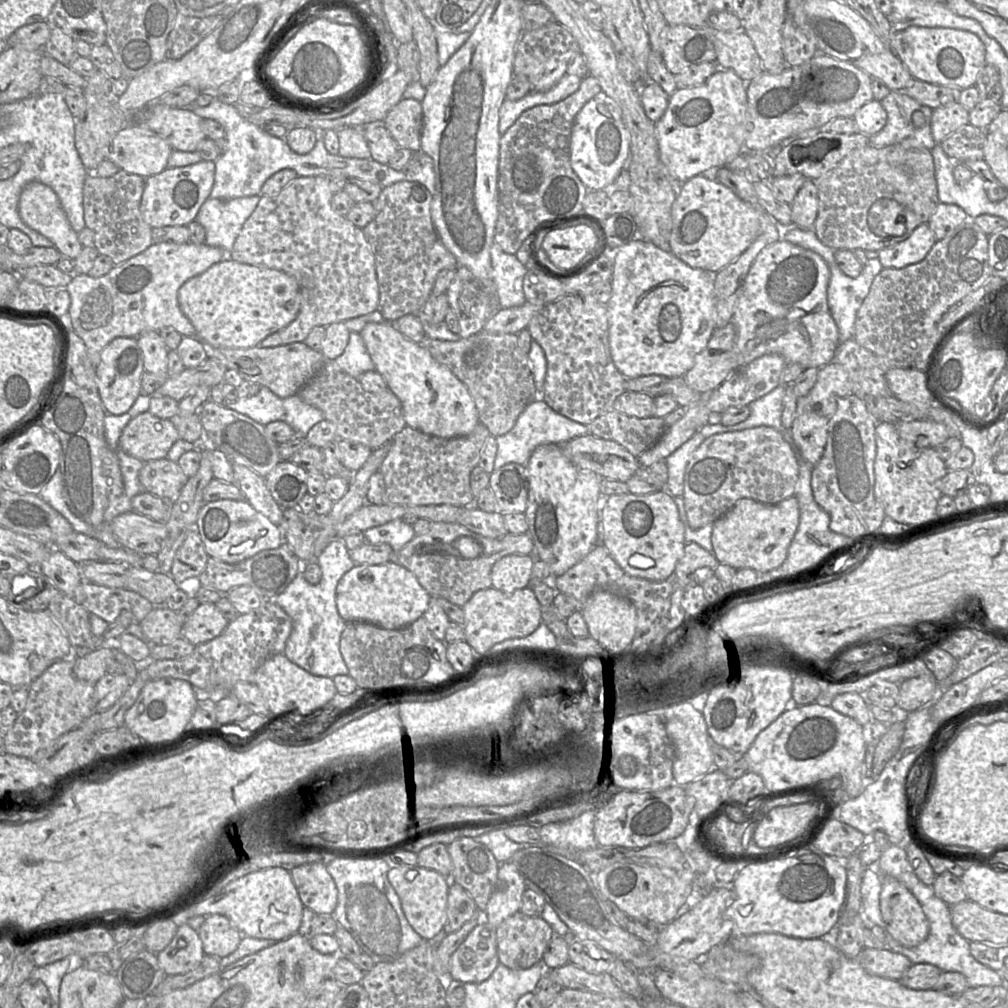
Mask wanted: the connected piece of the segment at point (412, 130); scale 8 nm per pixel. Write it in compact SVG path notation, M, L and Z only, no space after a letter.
M402 98L386 115L383 125L401 148L421 151L422 105L415 99Z

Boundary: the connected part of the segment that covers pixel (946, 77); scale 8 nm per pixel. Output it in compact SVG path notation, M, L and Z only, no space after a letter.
M921 26L894 28L889 47L914 79L949 88L965 89L974 86L978 74L986 65L985 46L980 38L972 32L955 28Z

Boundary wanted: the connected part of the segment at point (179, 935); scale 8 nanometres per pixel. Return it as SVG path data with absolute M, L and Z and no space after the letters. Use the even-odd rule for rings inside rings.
M181 923L171 942L156 956L166 975L183 975L197 967L205 953L198 932L187 923ZM179 939L186 941L186 947L179 948Z

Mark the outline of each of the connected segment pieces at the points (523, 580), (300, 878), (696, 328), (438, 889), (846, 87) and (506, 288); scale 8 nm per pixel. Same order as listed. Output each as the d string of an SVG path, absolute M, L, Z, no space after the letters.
M535 546L532 555L507 555L498 560L491 570L492 587L504 593L530 586L535 562Z
M307 863L293 868L290 874L304 907L319 915L333 915L338 889L326 865Z
M631 241L615 251L615 261L613 264L613 274L611 279L612 296L607 307L609 322L608 338L612 360L619 372L626 378L632 379L646 375L659 375L666 378L683 377L694 365L697 356L705 349L709 339L716 330L715 324L715 288L714 275L702 269L692 268L671 251L664 251L648 241Z
M419 865L392 866L387 877L396 891L404 915L424 941L435 941L443 934L447 921L447 899L450 879Z
M816 54L799 66L787 66L779 74L763 71L752 81L746 82L753 130L744 143L743 152L771 150L801 133L819 132L834 119L853 117L858 109L874 99L871 82L872 77L865 71L825 54Z
M494 242L490 248L492 280L501 308L522 306L526 302L523 291L524 276L528 271L515 254L508 254Z

